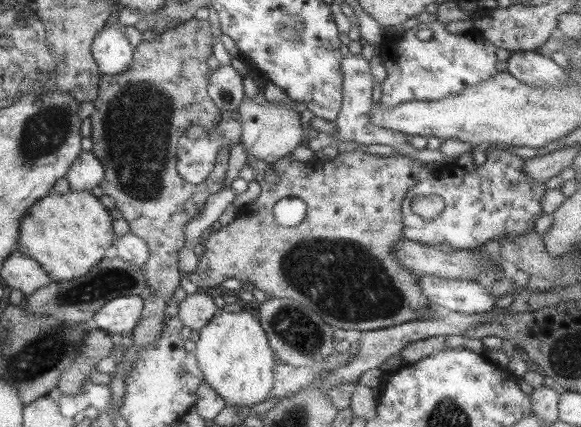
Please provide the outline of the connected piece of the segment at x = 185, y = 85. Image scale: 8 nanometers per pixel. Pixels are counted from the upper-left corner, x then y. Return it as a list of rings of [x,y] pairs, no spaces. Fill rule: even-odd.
[[[193,17],[174,27],[168,27],[164,32],[158,34],[151,41],[141,41],[133,51],[132,62],[128,69],[116,75],[100,75],[98,82],[97,96],[95,97],[94,111],[90,113],[92,140],[91,152],[94,157],[100,160],[100,165],[104,169],[104,176],[100,180],[99,187],[103,195],[114,200],[115,208],[120,211],[122,219],[126,220],[129,231],[132,231],[136,237],[144,241],[148,248],[148,259],[146,259],[142,268],[147,285],[152,294],[143,300],[143,308],[140,318],[129,334],[132,337],[132,344],[126,347],[122,353],[122,361],[113,371],[109,381],[109,387],[112,393],[113,411],[117,411],[121,405],[123,395],[123,383],[126,372],[132,368],[132,362],[136,360],[138,350],[144,346],[152,344],[160,332],[162,332],[162,318],[164,318],[164,308],[168,300],[172,298],[172,293],[179,285],[178,251],[185,245],[184,225],[200,214],[206,198],[211,194],[221,191],[224,186],[224,177],[226,173],[226,162],[228,161],[228,147],[220,147],[216,153],[216,166],[211,171],[210,177],[207,177],[196,186],[188,184],[176,171],[176,146],[177,139],[186,131],[188,126],[202,126],[202,129],[212,132],[212,128],[220,121],[220,111],[213,104],[213,101],[207,94],[208,80],[211,74],[206,65],[206,58],[213,55],[212,42],[204,41],[204,37],[195,37],[193,27],[196,25],[196,19]]]

